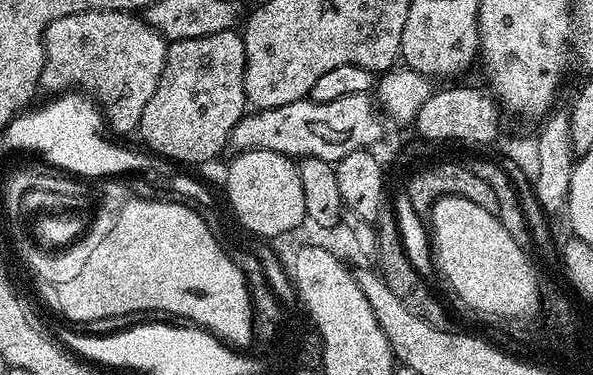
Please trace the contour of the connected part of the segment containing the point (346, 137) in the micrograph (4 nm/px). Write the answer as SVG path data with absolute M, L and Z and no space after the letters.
M369 93L347 95L343 99L331 99L331 103L315 103L311 100L283 103L283 107L271 107L246 112L229 136L228 148L237 153L249 149L275 151L294 159L314 157L330 163L343 160L351 151L369 149L383 134L382 114Z

